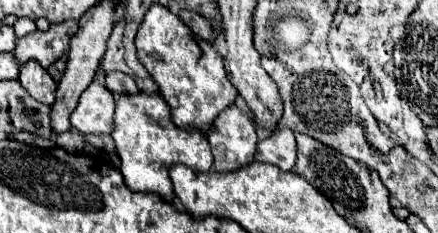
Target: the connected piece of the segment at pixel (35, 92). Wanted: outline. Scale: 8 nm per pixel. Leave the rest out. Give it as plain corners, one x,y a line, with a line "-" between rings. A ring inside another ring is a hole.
30,60
20,68
20,82
34,100
42,104
50,104
50,106
54,104
58,84
42,66
38,66
38,62

